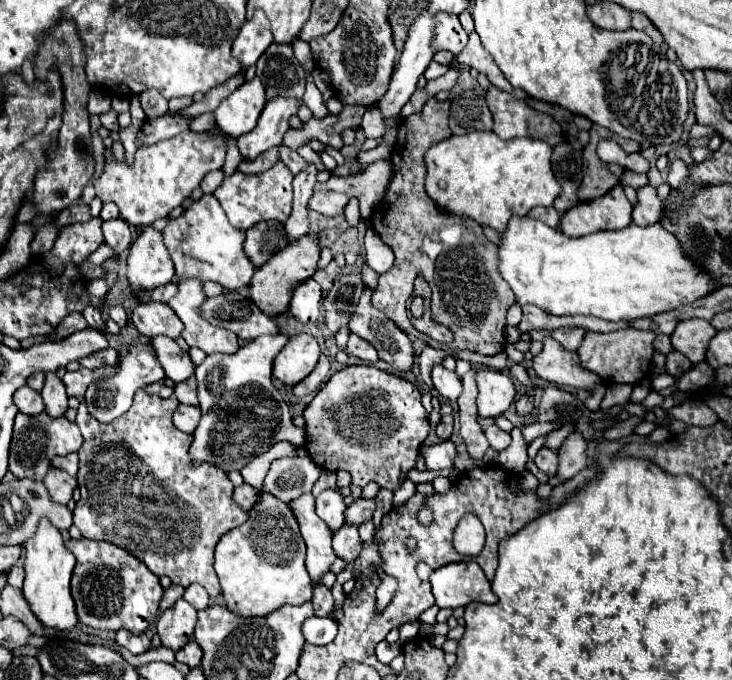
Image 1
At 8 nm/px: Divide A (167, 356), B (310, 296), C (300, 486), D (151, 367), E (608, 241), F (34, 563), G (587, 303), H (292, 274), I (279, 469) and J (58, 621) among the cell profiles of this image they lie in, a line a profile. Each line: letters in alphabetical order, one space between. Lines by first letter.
A
B
C I
D
E G
F J
H

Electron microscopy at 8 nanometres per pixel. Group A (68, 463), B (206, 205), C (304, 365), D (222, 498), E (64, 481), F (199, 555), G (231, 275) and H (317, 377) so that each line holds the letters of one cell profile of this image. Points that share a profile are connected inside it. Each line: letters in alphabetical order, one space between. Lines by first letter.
A
B G
C
D F
E
H

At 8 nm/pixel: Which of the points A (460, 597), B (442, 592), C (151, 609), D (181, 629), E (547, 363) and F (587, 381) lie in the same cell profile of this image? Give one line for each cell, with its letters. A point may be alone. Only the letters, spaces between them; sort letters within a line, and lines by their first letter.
A B
C
D
E F

